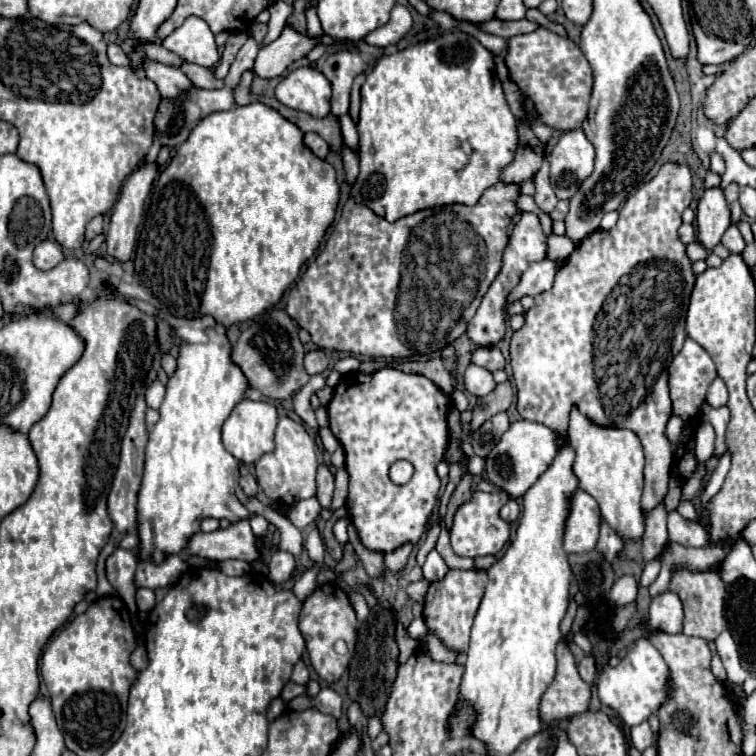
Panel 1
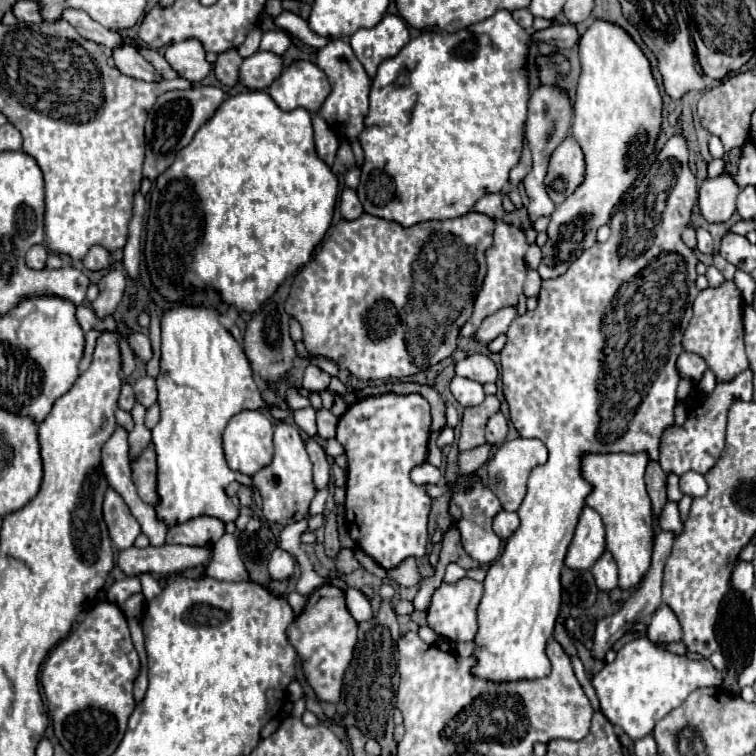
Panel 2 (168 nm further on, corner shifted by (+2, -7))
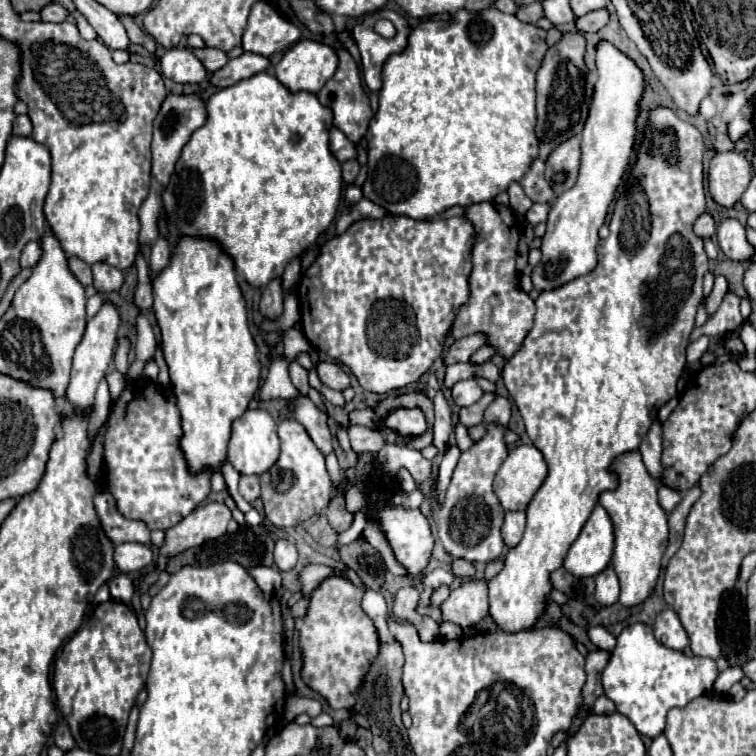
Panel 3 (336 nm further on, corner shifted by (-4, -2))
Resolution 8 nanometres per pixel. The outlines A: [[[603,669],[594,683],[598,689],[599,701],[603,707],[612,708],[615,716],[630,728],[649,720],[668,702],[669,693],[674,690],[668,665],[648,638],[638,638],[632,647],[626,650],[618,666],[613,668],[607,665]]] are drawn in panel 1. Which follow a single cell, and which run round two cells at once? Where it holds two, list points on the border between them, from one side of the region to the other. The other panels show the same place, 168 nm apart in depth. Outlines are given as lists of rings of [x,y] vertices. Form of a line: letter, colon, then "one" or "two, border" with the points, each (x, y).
A: one

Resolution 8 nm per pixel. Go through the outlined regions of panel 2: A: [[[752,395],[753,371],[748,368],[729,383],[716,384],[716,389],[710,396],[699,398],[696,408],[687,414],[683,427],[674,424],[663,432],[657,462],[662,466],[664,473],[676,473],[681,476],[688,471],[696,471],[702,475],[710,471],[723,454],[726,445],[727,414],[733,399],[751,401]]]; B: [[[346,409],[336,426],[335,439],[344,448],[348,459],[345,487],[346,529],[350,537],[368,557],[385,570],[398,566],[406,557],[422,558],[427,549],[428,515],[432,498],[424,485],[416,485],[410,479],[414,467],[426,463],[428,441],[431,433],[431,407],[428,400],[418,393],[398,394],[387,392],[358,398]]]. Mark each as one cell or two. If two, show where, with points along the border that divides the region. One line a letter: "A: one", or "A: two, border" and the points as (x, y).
A: one
B: one

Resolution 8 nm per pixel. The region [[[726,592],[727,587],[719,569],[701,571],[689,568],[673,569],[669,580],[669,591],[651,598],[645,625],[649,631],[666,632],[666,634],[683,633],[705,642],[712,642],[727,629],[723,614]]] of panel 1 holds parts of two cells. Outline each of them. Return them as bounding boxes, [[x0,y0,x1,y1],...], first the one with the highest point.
[[669,568,727,642],[645,591,683,634]]

